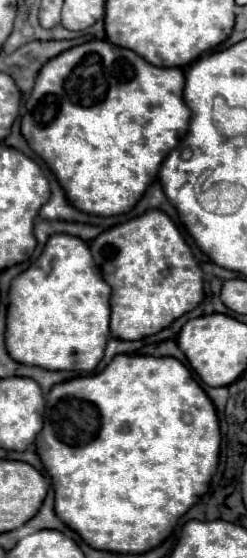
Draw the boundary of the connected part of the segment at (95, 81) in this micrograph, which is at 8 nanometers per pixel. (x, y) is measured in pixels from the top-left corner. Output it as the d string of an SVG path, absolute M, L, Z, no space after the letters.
M95 39L95 41L89 41L89 43L77 45L77 47L69 49L69 51L63 51L59 57L53 57L51 61L47 61L43 65L43 69L37 75L33 93L31 93L31 97L25 103L27 111L25 111L23 119L21 119L21 133L27 139L29 147L51 167L51 171L55 173L59 185L65 191L67 201L75 209L79 209L83 213L91 213L91 215L103 215L103 217L123 215L123 213L131 211L137 205L137 201L143 197L145 189L157 179L161 161L187 135L187 125L189 125L189 119L191 119L191 111L183 103L183 83L185 83L185 77L183 77L181 69L177 69L177 67L155 67L155 65L147 63L145 59L141 59L137 53L133 53L129 49L117 47L117 45L109 43L109 41L97 41Z

